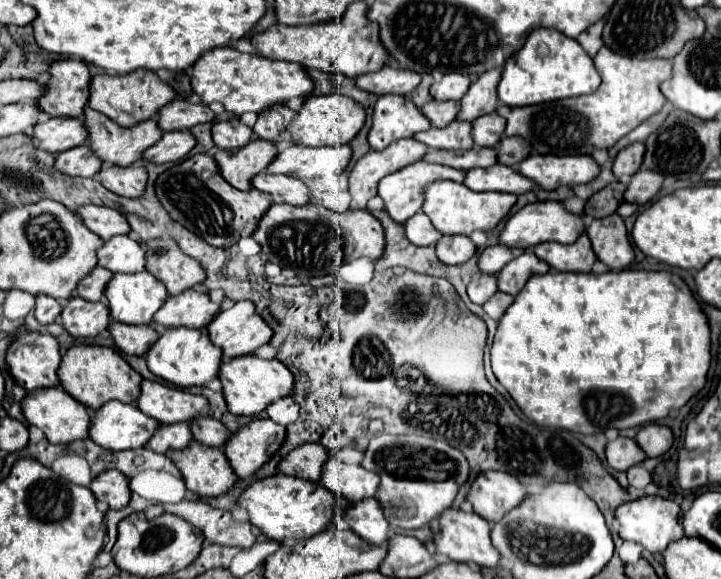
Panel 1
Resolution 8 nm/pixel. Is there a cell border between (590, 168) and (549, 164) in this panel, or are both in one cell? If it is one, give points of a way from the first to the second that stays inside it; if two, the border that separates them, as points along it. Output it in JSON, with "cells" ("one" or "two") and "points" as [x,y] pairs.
{"cells":"one","points":[[570,160]]}

